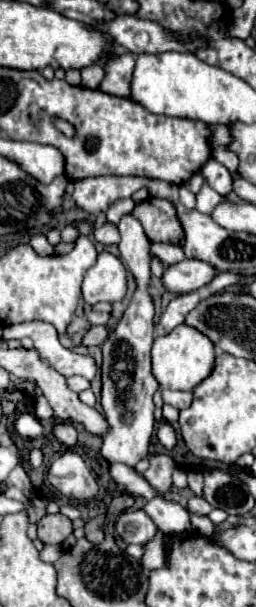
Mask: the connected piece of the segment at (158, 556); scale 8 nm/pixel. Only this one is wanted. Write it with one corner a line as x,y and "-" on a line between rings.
158,532
152,540
148,540
144,544
144,554
142,554
142,566
148,568
148,570
156,570
156,568
162,568
164,566
164,560
166,558
166,552
162,550
162,532

